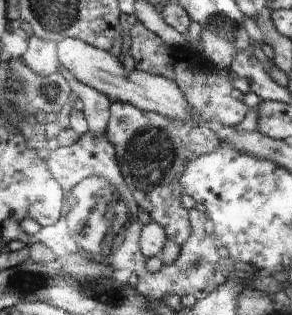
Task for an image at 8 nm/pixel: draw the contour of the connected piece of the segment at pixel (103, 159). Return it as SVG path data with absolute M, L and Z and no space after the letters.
M86 134L82 136L74 146L68 146L68 148L58 148L52 152L52 156L48 158L48 164L52 168L52 174L56 176L56 180L60 182L60 186L64 186L64 192L70 194L70 190L84 178L88 176L102 176L102 178L108 178L110 184L124 196L128 208L130 208L130 214L138 214L140 210L140 204L136 202L130 186L126 184L126 178L122 174L122 168L120 168L120 162L118 162L118 150L116 146L112 144L112 140L104 134L104 136L92 136L92 134Z

